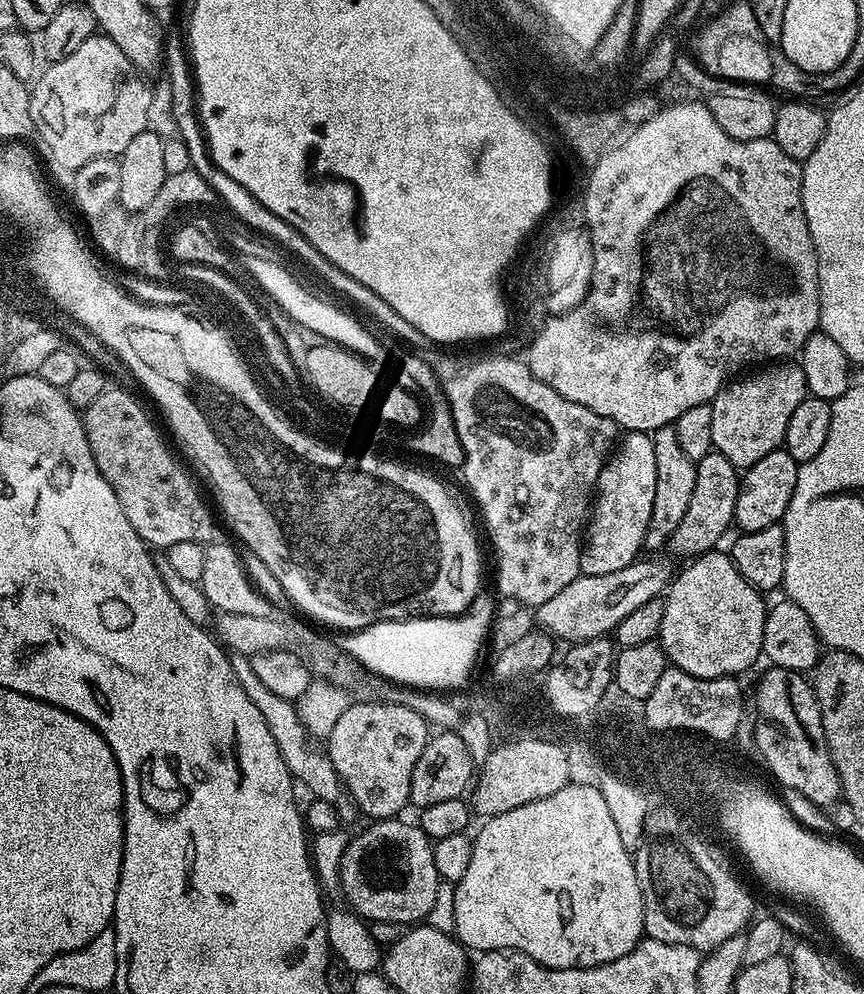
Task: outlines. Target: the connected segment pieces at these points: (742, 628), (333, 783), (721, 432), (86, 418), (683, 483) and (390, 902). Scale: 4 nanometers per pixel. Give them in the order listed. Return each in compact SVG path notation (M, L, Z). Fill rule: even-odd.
M720 551L703 552L701 556L685 563L688 565L675 573L663 597L664 613L658 642L664 647L669 665L681 668L686 674L694 674L694 678L739 677L740 672L746 671L762 656L763 623L767 618L765 597L757 588L750 586L742 574L738 574L731 555L727 551Z
M234 652L229 655L228 661L242 690L246 690L250 702L254 702L254 706L258 706L258 711L262 713L262 718L266 718L266 726L270 726L270 734L274 734L274 742L290 770L293 781L301 789L304 787L309 792L309 797L334 804L341 821L348 822L358 816L358 809L352 803L348 793L344 791L344 783L338 778L338 770L334 770L327 751L315 739L310 738L307 729L304 728L297 705L286 698L278 698L274 690L269 690L258 679L258 674L254 674L254 666L249 657Z
M784 362L779 366L764 366L748 375L725 383L720 393L710 401L714 414L714 423L710 425L713 449L721 452L726 458L730 458L730 462L737 470L746 470L751 464L758 462L758 458L766 458L766 454L770 454L775 448L783 445L790 414L794 414L798 402L802 402L805 396L809 395L806 374L796 362Z
M105 387L95 402L83 409L82 419L90 454L94 454L102 478L106 478L114 494L118 494L118 502L122 502L130 526L134 526L145 544L156 550L166 550L174 546L174 542L205 545L213 539L211 510L204 505L199 490L192 485L183 466L164 445L147 410L130 393Z
M675 424L662 426L650 435L654 442L654 510L650 510L650 526L644 535L644 548L656 554L659 548L663 549L667 545L690 506L690 497L694 495L696 461L691 460L682 450Z
M393 818L391 820L377 820L369 823L369 828L364 828L355 837L349 839L346 850L342 854L340 863L340 892L345 896L347 907L355 912L357 916L368 922L377 924L398 924L401 926L416 926L421 922L427 921L430 910L434 910L434 898L438 898L438 886L441 884L441 878L438 874L438 866L434 866L434 854L432 853L433 841L428 839L419 826L415 823L407 824L404 818Z

